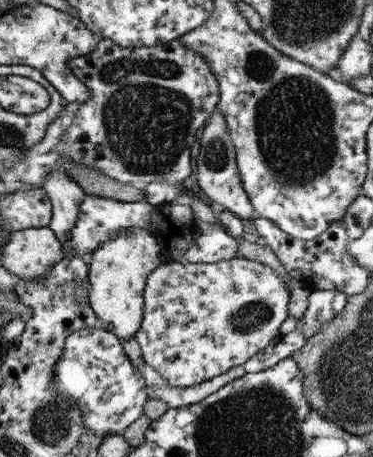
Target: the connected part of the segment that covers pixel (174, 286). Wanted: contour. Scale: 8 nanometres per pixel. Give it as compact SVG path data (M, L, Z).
M236 257L235 259L221 260L217 263L162 263L147 278L145 317L142 319L142 325L138 333L134 335L134 338L140 345L143 359L153 369L156 369L169 382L169 385L184 388L190 385L197 385L197 383L207 381L212 377L223 375L232 367L243 365L256 354L261 353L279 335L279 329L281 329L283 321L287 319L287 305L289 305L289 291L287 291L286 283L277 275L274 269L271 269L271 266L259 261Z

